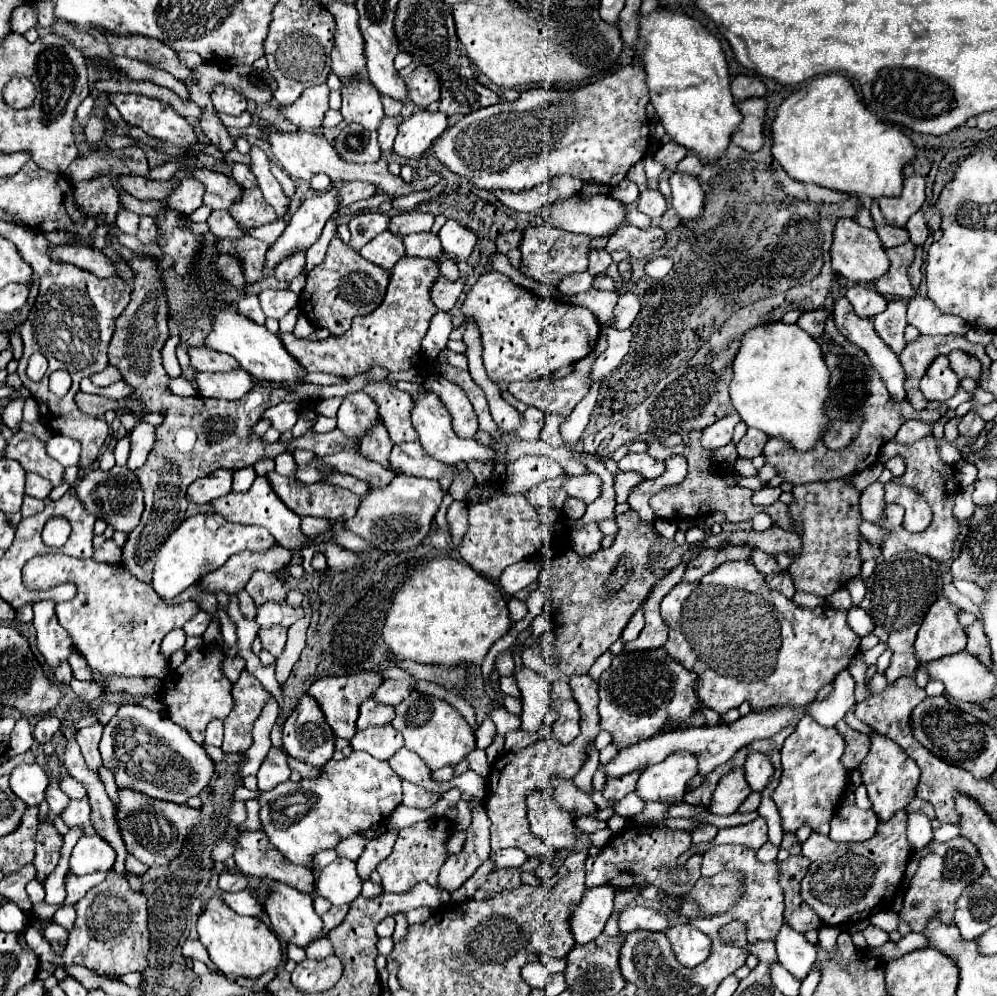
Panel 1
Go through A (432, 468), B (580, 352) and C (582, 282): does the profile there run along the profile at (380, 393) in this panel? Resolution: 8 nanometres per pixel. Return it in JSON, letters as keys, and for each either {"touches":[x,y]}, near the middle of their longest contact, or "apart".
{"A":{"touches":[405,442]},"B":"apart","C":"apart"}

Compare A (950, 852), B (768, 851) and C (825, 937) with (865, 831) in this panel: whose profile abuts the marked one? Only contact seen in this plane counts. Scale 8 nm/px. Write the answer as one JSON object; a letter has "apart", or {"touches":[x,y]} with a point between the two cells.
{"A":"apart","B":"apart","C":"apart"}

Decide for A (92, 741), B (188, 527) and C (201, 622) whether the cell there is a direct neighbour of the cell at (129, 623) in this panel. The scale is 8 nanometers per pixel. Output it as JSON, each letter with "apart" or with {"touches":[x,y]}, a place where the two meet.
{"A":"apart","B":{"touches":[156,591]},"C":{"touches":[190,618]}}

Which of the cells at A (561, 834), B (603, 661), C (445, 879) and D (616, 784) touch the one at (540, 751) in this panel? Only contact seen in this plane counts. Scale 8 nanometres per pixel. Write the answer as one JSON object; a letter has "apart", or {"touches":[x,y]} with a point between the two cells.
{"A":{"touches":[526,815]},"B":{"touches":[592,677]},"C":{"touches":[489,825]},"D":"apart"}

